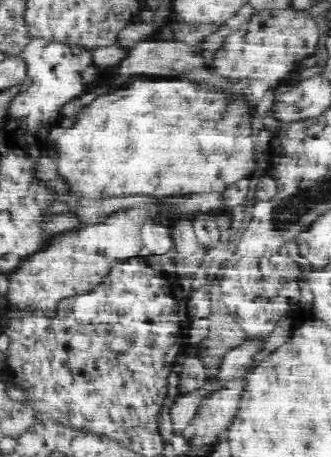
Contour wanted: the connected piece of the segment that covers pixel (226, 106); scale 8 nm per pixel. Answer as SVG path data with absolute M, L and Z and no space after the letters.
M134 80L130 84L130 88L126 90L116 90L114 96L96 97L92 102L88 102L82 110L78 110L76 120L70 128L66 128L62 132L62 136L58 136L54 140L54 166L58 176L66 182L68 192L72 196L105 199L105 198L128 198L135 197L151 197L160 199L161 197L183 197L198 194L198 192L206 193L222 193L230 184L236 184L238 180L250 176L254 170L255 161L252 156L252 144L256 140L250 129L251 116L246 114L246 102L234 100L232 96L224 94L224 92L208 92L204 86L198 86L194 82L188 80Z

